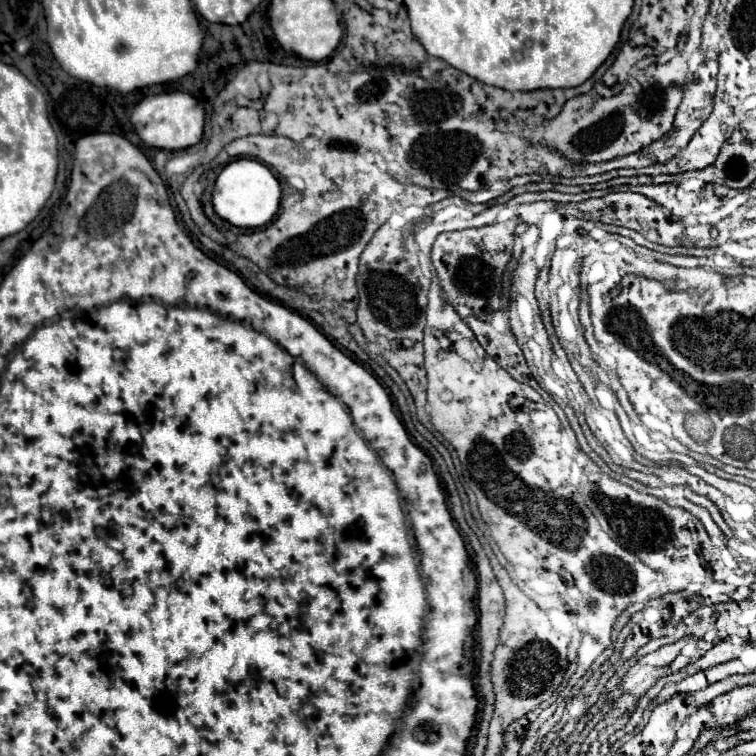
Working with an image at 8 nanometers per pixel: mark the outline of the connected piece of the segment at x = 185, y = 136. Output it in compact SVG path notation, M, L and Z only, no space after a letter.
M167 92L157 96L143 98L131 114L133 130L139 134L139 138L153 148L161 150L183 150L193 144L197 144L203 136L203 122L205 112L201 104L187 92Z

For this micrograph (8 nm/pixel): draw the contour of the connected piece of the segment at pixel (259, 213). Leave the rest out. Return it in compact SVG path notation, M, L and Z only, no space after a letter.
M251 158L229 162L217 176L215 190L213 190L215 212L223 220L239 228L263 228L265 224L269 224L279 210L279 200L281 200L279 180L265 164Z

